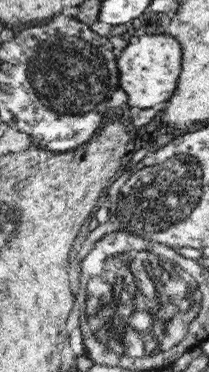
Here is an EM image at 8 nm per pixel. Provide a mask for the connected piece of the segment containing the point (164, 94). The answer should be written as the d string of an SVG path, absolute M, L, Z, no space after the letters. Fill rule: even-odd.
M164 33L128 35L128 44L119 58L120 87L128 96L128 104L136 108L152 108L175 95L182 71L183 47L175 37Z

